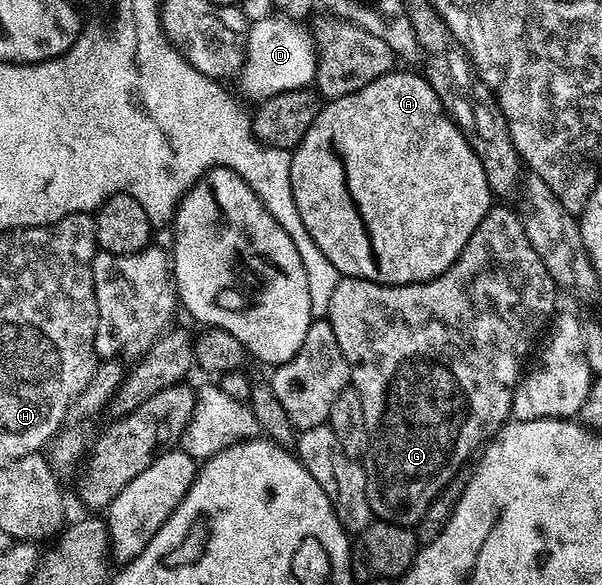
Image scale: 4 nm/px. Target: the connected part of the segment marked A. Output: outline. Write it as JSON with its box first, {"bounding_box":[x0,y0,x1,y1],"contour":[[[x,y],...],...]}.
{"bounding_box":[291,69,493,285],"contour":[[[393,69],[388,75],[377,77],[369,85],[357,89],[357,93],[349,93],[340,99],[324,102],[317,121],[309,125],[305,137],[299,142],[298,147],[294,148],[291,156],[293,201],[297,205],[297,213],[301,213],[301,221],[305,221],[305,229],[309,229],[321,253],[329,257],[329,261],[337,268],[340,276],[371,279],[375,283],[389,285],[424,283],[448,271],[465,249],[469,237],[473,237],[473,233],[479,228],[479,222],[486,217],[493,206],[493,194],[483,163],[471,148],[471,142],[463,135],[463,130],[443,110],[443,102],[439,100],[437,93],[422,74],[414,75],[411,71],[399,70]]]}

